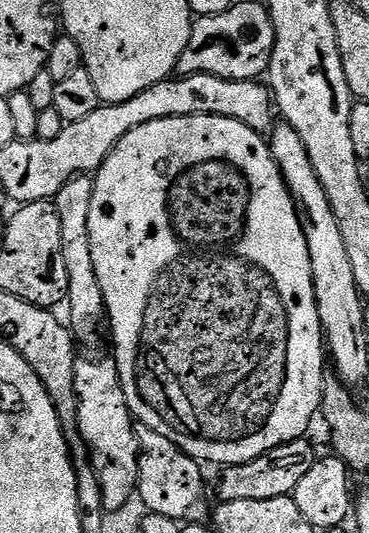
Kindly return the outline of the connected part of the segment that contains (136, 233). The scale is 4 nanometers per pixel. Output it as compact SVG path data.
M191 115L190 117L172 117L171 119L155 119L151 123L143 123L143 127L135 127L135 131L127 131L123 139L107 155L107 159L101 164L93 177L93 198L91 199L91 219L89 220L89 234L91 235L91 260L95 263L95 275L99 275L99 287L105 296L105 312L107 314L107 329L113 332L113 350L111 356L119 367L119 379L123 383L123 395L127 395L129 411L144 428L151 431L159 431L159 435L167 435L171 443L175 443L187 456L198 463L210 461L216 467L228 467L242 465L267 451L271 451L280 445L286 445L292 441L300 441L306 436L309 424L313 416L318 416L321 408L321 391L325 387L327 376L327 346L323 340L321 320L317 310L315 299L315 287L313 286L313 272L311 271L311 255L307 251L307 239L301 226L301 214L293 197L289 193L287 183L277 166L277 160L273 157L270 142L260 133L256 133L251 127L239 123L235 119L223 119L215 115Z

